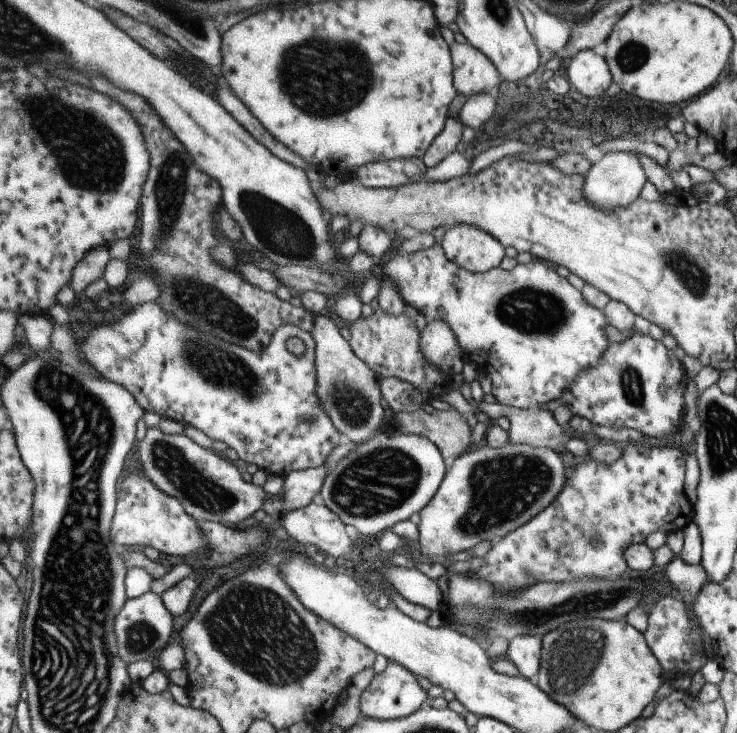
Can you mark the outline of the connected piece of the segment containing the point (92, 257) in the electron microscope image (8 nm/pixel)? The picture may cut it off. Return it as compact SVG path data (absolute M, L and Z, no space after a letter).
M98 246L98 248L90 250L78 262L78 266L72 270L72 282L70 282L70 286L75 292L84 292L90 284L94 284L96 280L102 278L108 261L108 247Z

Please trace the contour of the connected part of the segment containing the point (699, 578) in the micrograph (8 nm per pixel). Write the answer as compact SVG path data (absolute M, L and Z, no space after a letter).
M679 555L674 556L674 560L670 560L664 567L664 578L674 586L674 590L680 594L682 602L690 616L690 620L700 626L700 620L696 618L692 604L700 592L700 588L707 582L708 574L704 570L701 562L698 564L686 564Z

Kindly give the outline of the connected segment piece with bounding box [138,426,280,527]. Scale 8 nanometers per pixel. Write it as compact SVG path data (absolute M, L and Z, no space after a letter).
M159 426L148 428L146 436L138 440L138 454L146 478L160 488L160 492L176 498L186 514L198 522L210 520L236 527L260 510L264 500L280 499L279 493L268 492L262 486L246 482L228 458L201 447L184 433L163 433Z

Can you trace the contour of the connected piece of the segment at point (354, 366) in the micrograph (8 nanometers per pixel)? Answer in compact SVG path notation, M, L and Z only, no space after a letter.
M315 315L312 338L315 340L316 394L338 432L359 445L374 436L384 424L385 403L375 372L354 354L330 318Z

